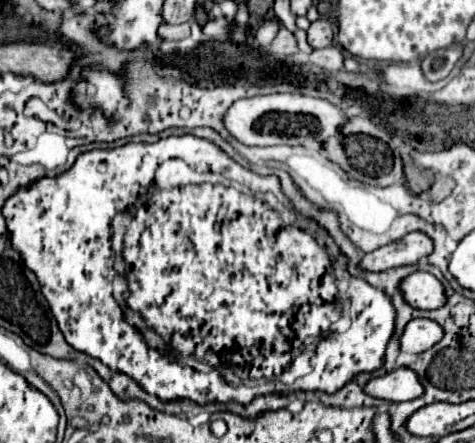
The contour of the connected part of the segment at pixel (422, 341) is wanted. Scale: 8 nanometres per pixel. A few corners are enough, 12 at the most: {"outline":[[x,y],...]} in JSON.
{"outline":[[427,318],[405,326],[401,352],[419,354],[441,338],[443,328]]}

